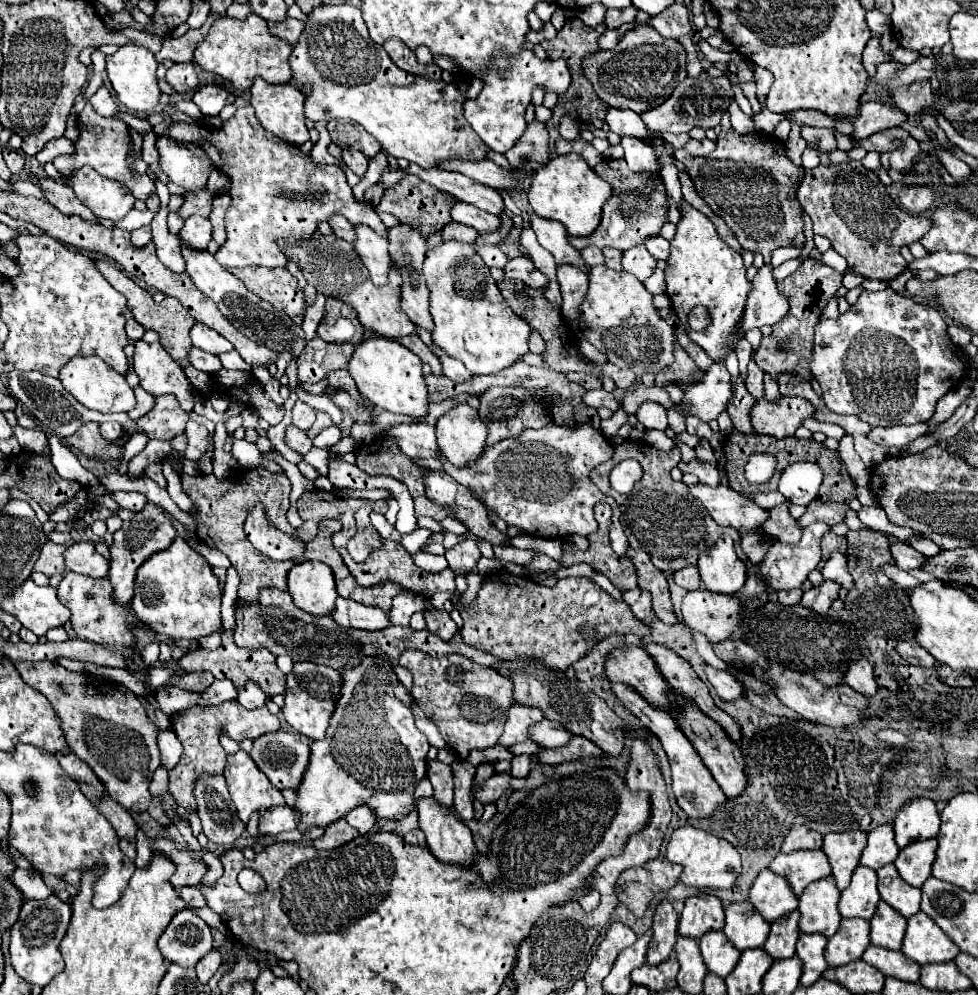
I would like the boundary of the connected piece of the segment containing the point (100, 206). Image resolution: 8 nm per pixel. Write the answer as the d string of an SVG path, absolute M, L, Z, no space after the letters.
M91 167L77 169L71 177L73 191L97 217L119 221L123 219L135 205L133 195L123 183L105 179Z

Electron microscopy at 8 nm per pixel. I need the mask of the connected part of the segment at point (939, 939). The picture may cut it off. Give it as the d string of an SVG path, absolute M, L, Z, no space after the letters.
M919 911L907 921L903 953L919 965L927 965L951 961L955 959L959 949L929 915Z

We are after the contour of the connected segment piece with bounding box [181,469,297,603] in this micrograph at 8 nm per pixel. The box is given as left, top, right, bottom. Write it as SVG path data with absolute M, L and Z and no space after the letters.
M255 469L255 473L239 473L239 481L235 481L235 479L219 481L215 475L191 477L191 475L183 473L181 483L183 483L185 493L189 493L189 497L195 503L193 517L197 521L199 541L223 551L229 557L231 565L239 571L239 575L241 575L239 597L245 599L247 603L253 603L259 597L261 589L265 589L265 587L275 587L279 591L287 591L287 571L297 561L265 559L265 555L261 555L249 543L247 535L243 533L247 513L261 501L267 509L269 521L283 533L293 535L293 527L287 523L287 517L285 517L285 513L289 509L289 493L291 493L291 481L287 479L287 475L277 475L277 473L269 475L267 469Z

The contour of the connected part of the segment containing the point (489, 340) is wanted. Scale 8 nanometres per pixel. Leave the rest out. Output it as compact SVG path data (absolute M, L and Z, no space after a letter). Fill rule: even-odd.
M447 241L437 245L435 249L429 249L425 255L425 263L423 263L423 275L427 281L427 289L429 289L429 313L433 317L433 331L431 331L431 339L433 343L437 343L449 357L459 359L467 371L471 371L473 375L491 375L497 371L503 371L505 367L511 367L513 363L519 361L521 355L525 355L529 351L527 339L531 335L531 327L505 303L499 287L495 285L493 277L489 275L489 269L483 265L481 259L469 259L465 255L465 247L459 241ZM471 263L471 271L469 275L463 275L465 269L469 269L467 265Z

